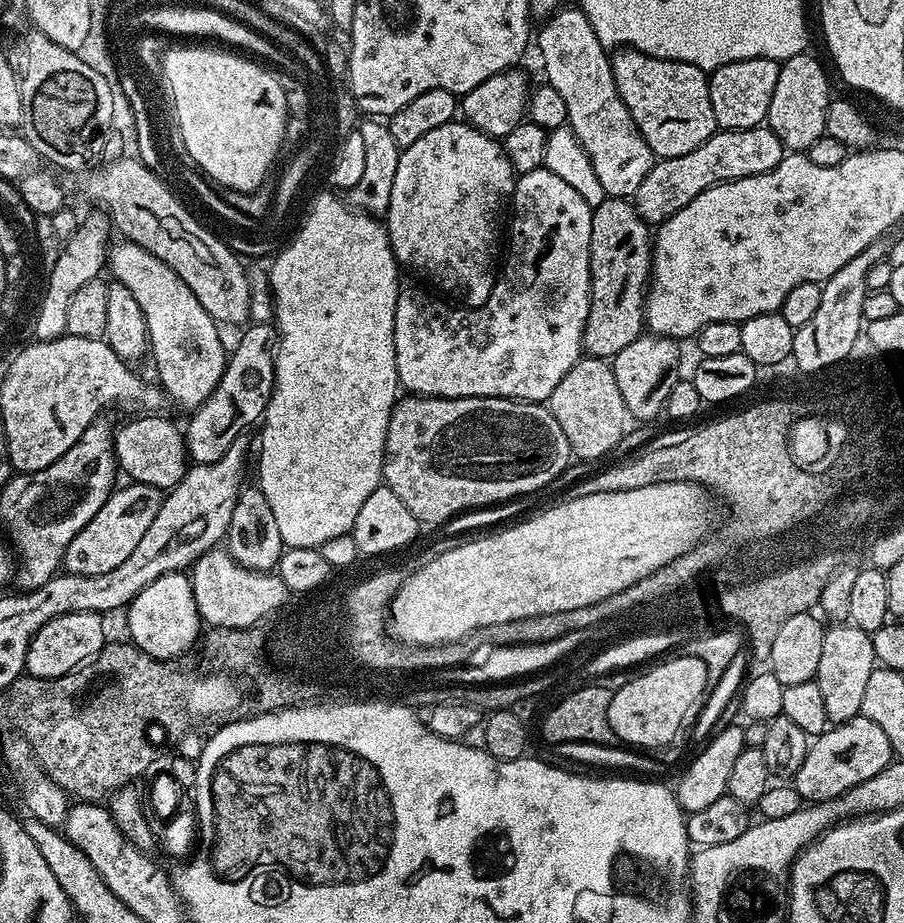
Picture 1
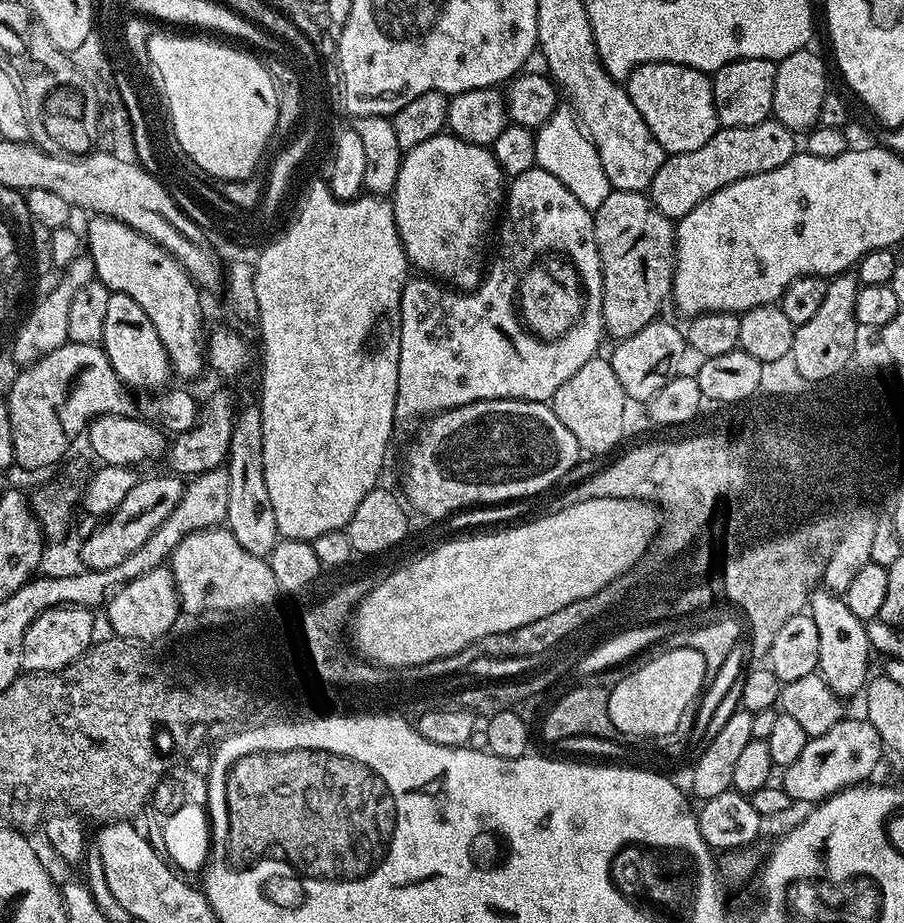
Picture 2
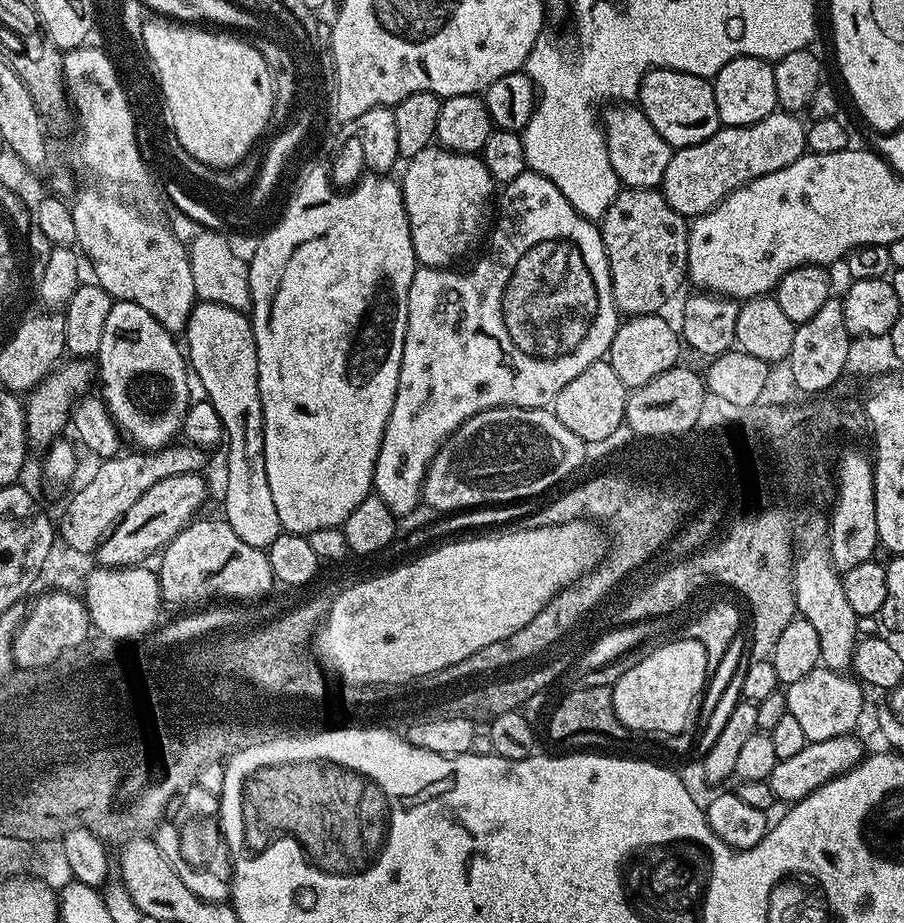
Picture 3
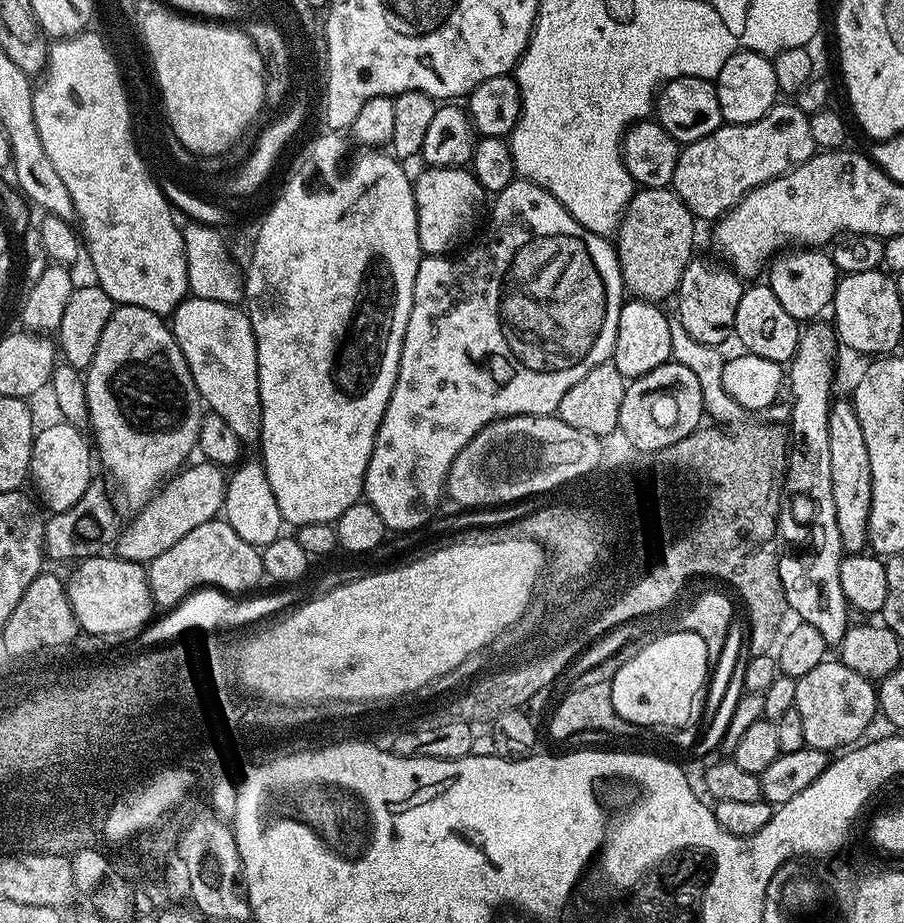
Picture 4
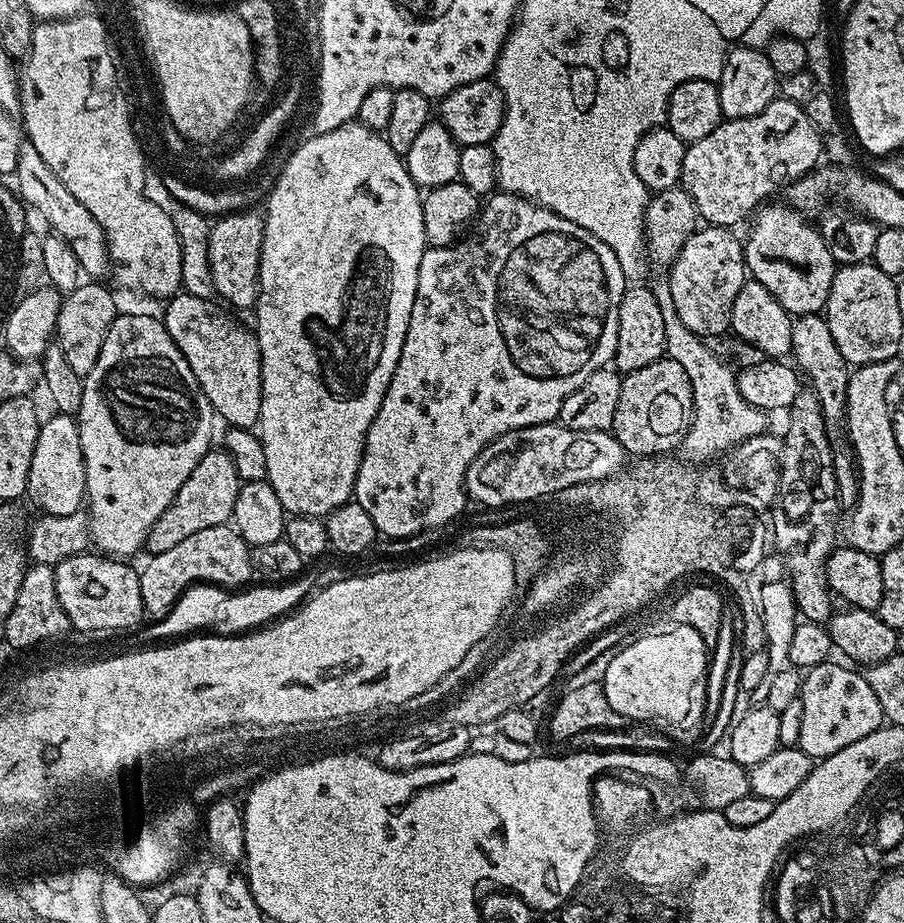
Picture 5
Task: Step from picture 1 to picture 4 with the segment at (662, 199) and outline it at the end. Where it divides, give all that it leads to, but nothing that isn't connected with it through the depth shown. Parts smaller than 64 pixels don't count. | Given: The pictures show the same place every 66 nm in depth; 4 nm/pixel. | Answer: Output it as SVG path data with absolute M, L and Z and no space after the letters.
M778 102L758 122L750 122L749 124L721 124L718 130L706 134L706 138L698 138L693 144L685 144L681 147L678 166L674 166L674 178L670 185L672 191L678 194L680 201L692 211L692 214L696 217L697 221L704 222L704 220L709 220L709 222L715 222L719 220L720 217L725 216L727 212L743 198L743 196L750 194L750 190L754 190L758 186L762 186L766 182L778 178L784 172L795 168L796 165L801 164L802 162L806 162L813 156L817 151L817 147L814 142L814 137L810 134L810 122L808 121L808 118L809 116L804 113L795 102L788 102L788 104Z

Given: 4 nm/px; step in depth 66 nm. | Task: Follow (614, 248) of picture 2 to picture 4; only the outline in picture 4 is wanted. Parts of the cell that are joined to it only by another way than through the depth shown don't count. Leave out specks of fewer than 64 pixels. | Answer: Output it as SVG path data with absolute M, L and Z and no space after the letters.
M671 187L640 188L633 191L632 201L620 217L620 227L614 233L616 257L620 263L620 274L624 287L637 300L664 302L664 299L675 297L676 288L682 282L686 266L694 259L692 247L696 244L696 227L698 221L692 211L686 207L673 192Z

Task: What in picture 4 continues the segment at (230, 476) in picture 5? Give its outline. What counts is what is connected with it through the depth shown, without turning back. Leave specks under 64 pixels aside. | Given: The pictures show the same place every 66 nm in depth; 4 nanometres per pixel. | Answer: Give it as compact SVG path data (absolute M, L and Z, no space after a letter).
M199 463L181 468L133 515L136 517L129 522L128 529L121 531L118 536L118 555L123 560L147 565L148 561L158 558L158 554L170 550L174 542L182 542L182 538L186 538L190 530L221 515L224 506L225 469L219 464Z

